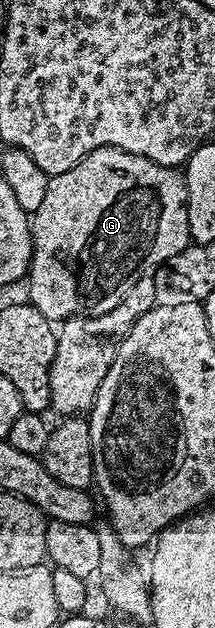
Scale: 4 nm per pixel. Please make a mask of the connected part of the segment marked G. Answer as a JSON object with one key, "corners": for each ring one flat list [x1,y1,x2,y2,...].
{"corners":[[104,146,95,152,91,152,75,168,71,168,62,174,55,174,49,178,49,187,43,198,43,204,39,205,36,213,31,218,33,231,33,258,29,262,27,283,29,282,28,301,43,316,54,324,60,324,67,318,94,318,103,316,103,312,111,312,141,283,142,278,158,268,164,267,179,252,183,252,191,245,189,236,189,201,187,200,187,188,184,177,174,167,155,164,143,156,135,156,131,152,116,150,113,146]]}

